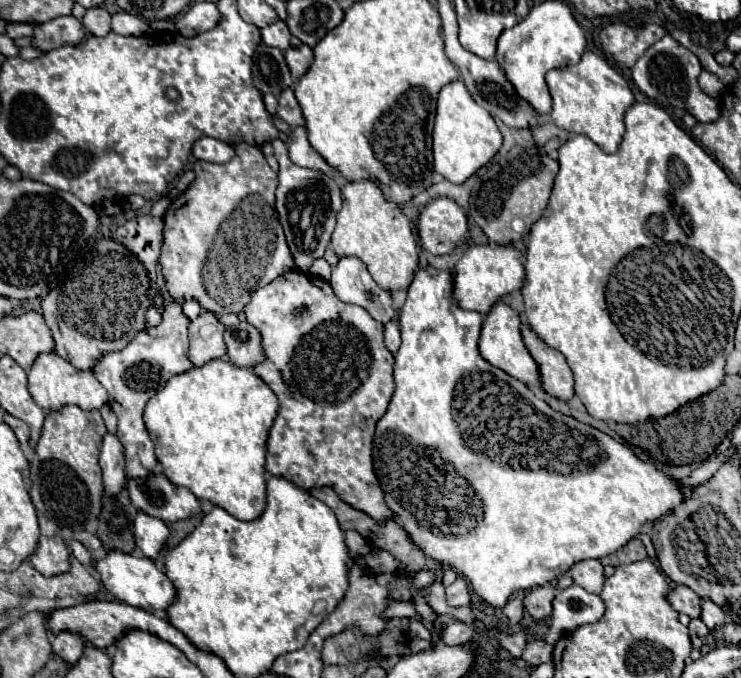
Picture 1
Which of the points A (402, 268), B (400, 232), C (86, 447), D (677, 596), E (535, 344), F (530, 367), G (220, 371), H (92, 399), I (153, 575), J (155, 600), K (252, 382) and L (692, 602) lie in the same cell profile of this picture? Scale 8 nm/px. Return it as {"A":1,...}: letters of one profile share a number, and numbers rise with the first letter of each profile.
{"A":1,"B":1,"C":2,"D":3,"E":4,"F":5,"G":6,"H":7,"I":8,"J":8,"K":6,"L":3}

